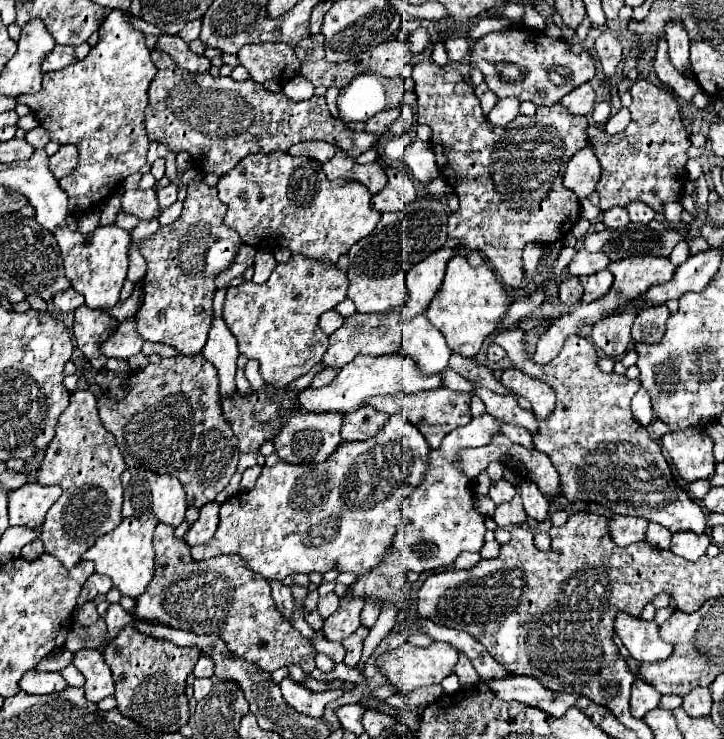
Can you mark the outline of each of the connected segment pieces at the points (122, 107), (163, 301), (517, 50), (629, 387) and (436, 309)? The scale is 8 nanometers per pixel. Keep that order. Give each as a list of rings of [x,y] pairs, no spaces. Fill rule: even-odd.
[[[112,10],[104,24],[100,26],[100,42],[90,50],[86,60],[70,64],[58,72],[44,74],[42,90],[38,94],[20,96],[18,102],[24,102],[32,108],[32,112],[42,120],[42,126],[50,132],[50,140],[54,142],[72,142],[78,146],[78,166],[76,170],[60,180],[60,186],[66,190],[70,198],[70,214],[84,214],[106,202],[116,186],[124,182],[130,174],[136,174],[146,164],[148,138],[144,128],[144,110],[148,106],[148,86],[156,74],[156,66],[150,60],[150,50],[146,46],[146,38],[140,30],[136,30],[130,20],[130,12]]]
[[[190,180],[182,216],[168,226],[160,226],[152,238],[142,242],[140,254],[144,256],[148,270],[144,276],[144,302],[136,314],[136,330],[144,340],[168,344],[180,354],[200,354],[204,348],[204,340],[208,340],[208,330],[212,326],[212,298],[216,292],[214,278],[234,262],[242,244],[238,232],[224,226],[224,214],[226,206],[220,202],[216,188],[210,188],[204,180]]]
[[[512,28],[506,32],[492,32],[474,42],[470,66],[484,74],[484,82],[498,98],[514,96],[530,100],[536,106],[552,106],[562,96],[594,78],[596,66],[588,52],[572,54],[568,42],[552,40],[542,32]]]
[[[520,328],[502,330],[496,334],[494,342],[506,350],[506,354],[510,356],[510,360],[516,364],[518,370],[544,380],[556,392],[554,412],[546,420],[540,422],[540,432],[534,434],[532,438],[534,438],[536,450],[544,452],[552,460],[552,466],[558,470],[562,494],[570,502],[576,502],[576,500],[594,502],[594,504],[600,504],[600,506],[612,510],[614,514],[646,518],[648,522],[662,524],[670,532],[690,530],[696,534],[706,534],[706,530],[708,530],[706,514],[702,512],[702,508],[698,504],[694,504],[688,498],[688,494],[676,482],[666,458],[662,456],[660,444],[650,438],[648,430],[638,420],[634,420],[634,416],[630,412],[630,398],[640,388],[638,380],[628,380],[626,376],[620,376],[620,374],[604,374],[598,368],[598,354],[596,354],[594,344],[576,334],[566,338],[564,350],[558,354],[556,360],[552,360],[546,366],[538,366],[528,358],[522,336],[524,336],[524,332]]]
[[[456,254],[448,262],[442,288],[432,298],[426,318],[444,334],[450,350],[462,354],[464,358],[474,358],[488,336],[498,330],[498,324],[504,320],[510,304],[512,298],[490,264],[484,262],[482,266],[470,266],[464,256]]]

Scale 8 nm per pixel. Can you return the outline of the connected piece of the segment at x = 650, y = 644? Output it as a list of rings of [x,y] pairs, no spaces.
[[[620,612],[614,622],[614,632],[628,648],[630,656],[638,662],[660,662],[674,652],[672,644],[660,638],[660,628],[656,622],[646,622]]]

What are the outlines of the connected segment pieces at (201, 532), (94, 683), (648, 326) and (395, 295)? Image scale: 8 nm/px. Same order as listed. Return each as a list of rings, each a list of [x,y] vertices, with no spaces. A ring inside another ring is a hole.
[[[206,504],[204,508],[200,508],[200,518],[188,528],[184,540],[188,542],[188,546],[196,546],[196,544],[204,544],[208,542],[216,528],[218,528],[218,508],[220,504]]]
[[[80,650],[76,652],[74,666],[86,676],[86,698],[90,702],[100,702],[102,698],[114,694],[114,680],[108,664],[100,650]]]
[[[654,306],[644,308],[632,326],[632,338],[634,342],[658,342],[664,336],[664,326],[670,316],[670,310],[666,306]]]
[[[420,194],[410,210],[404,212],[384,212],[374,232],[356,242],[348,256],[348,298],[356,304],[358,312],[388,312],[392,308],[402,308],[408,300],[406,272],[422,262],[428,254],[442,248],[448,240],[448,212],[446,202],[436,196]]]

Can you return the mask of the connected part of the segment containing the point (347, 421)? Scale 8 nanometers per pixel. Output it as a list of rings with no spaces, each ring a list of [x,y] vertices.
[[[372,406],[358,408],[356,412],[350,412],[344,416],[342,424],[342,440],[344,442],[358,442],[358,440],[368,440],[376,436],[384,424],[388,422],[388,414],[374,410]]]

